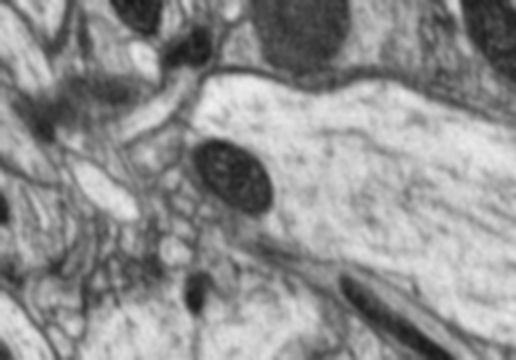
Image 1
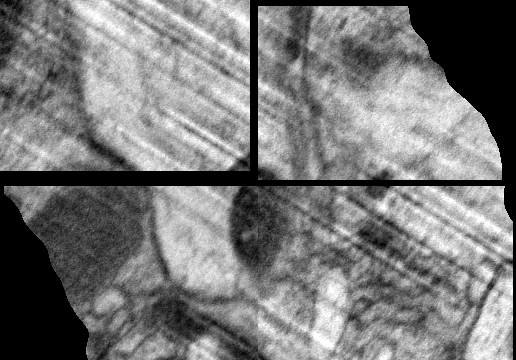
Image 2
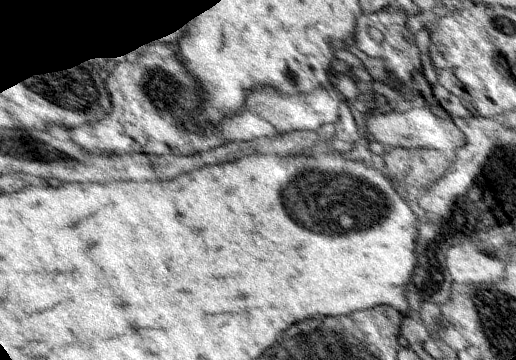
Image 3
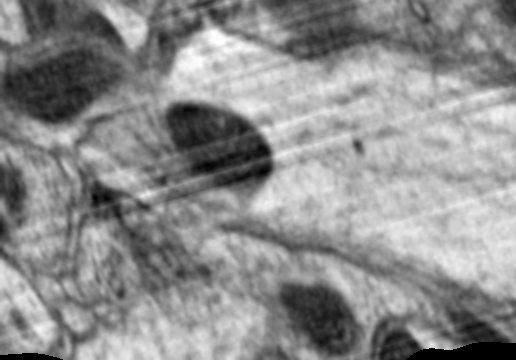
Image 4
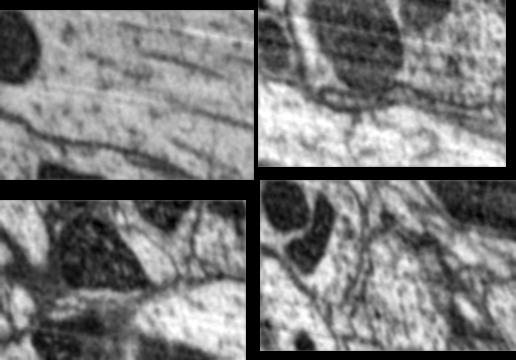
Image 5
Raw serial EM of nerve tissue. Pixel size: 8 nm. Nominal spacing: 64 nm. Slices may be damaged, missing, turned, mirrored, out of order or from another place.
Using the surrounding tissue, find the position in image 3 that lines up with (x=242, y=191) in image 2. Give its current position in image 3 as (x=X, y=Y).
(x=305, y=227)

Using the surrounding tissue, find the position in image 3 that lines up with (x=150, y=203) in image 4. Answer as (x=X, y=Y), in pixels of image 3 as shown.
(x=370, y=115)

